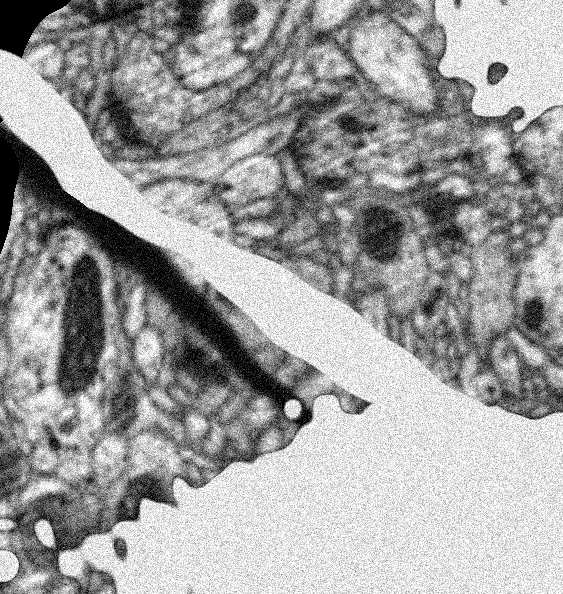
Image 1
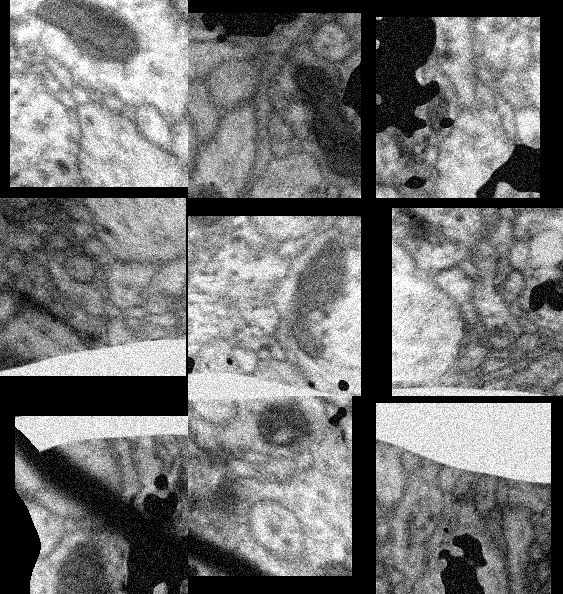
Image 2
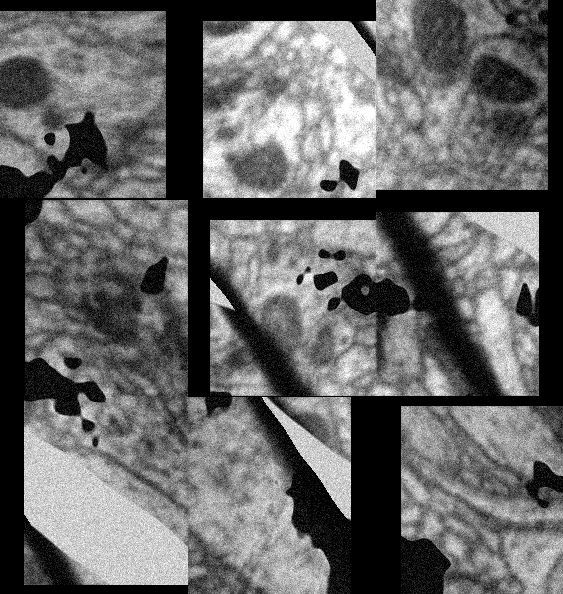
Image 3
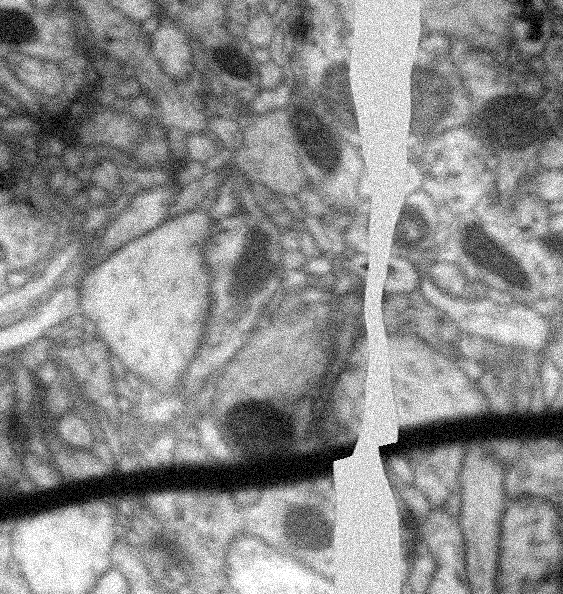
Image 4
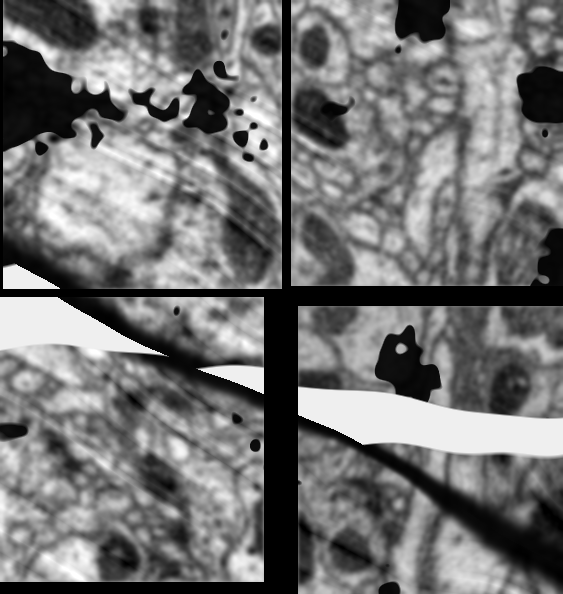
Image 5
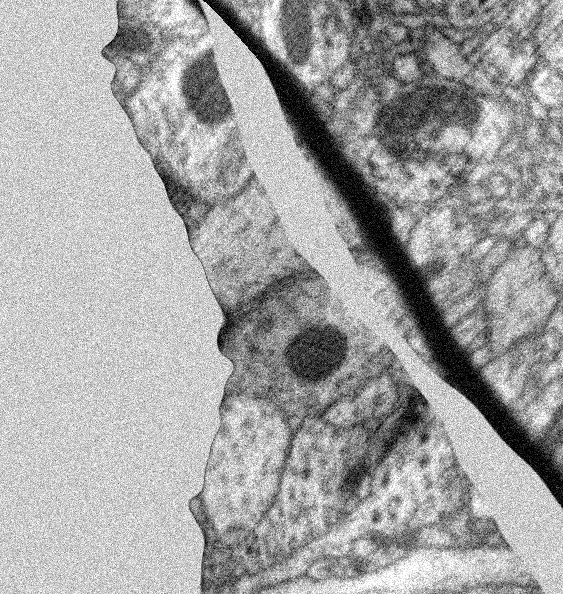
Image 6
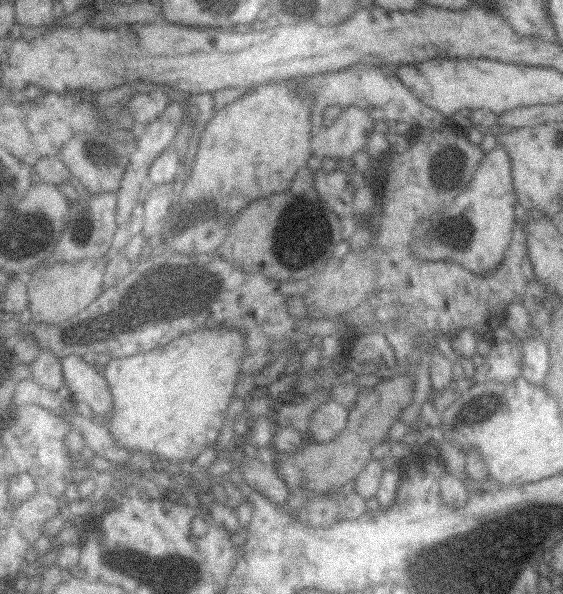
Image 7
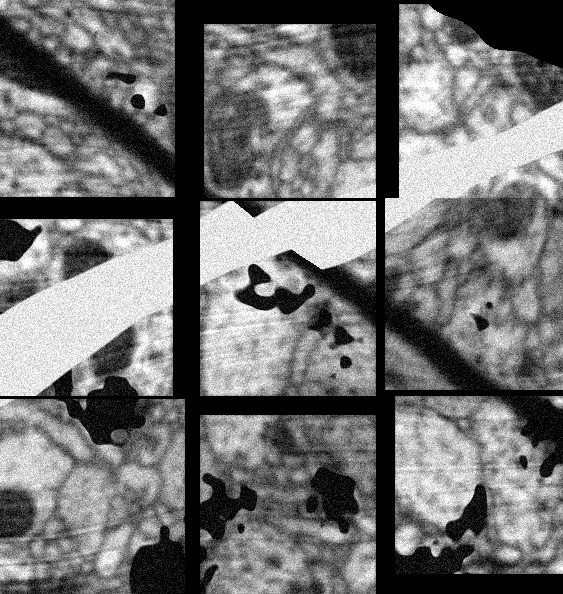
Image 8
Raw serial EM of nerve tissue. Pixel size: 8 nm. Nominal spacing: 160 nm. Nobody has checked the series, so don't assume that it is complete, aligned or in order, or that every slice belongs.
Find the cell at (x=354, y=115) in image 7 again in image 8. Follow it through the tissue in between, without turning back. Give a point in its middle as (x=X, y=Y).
(x=367, y=565)

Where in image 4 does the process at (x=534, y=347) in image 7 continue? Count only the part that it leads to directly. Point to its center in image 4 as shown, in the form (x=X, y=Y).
(x=107, y=593)

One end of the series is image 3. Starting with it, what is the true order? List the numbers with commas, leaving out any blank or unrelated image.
3, 6, 8, 1, 4, 7, 5, 2

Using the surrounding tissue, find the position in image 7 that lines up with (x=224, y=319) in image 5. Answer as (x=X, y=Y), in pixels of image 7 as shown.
(x=245, y=280)

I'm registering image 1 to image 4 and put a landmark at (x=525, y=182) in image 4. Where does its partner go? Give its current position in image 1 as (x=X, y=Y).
(x=7, y=385)

